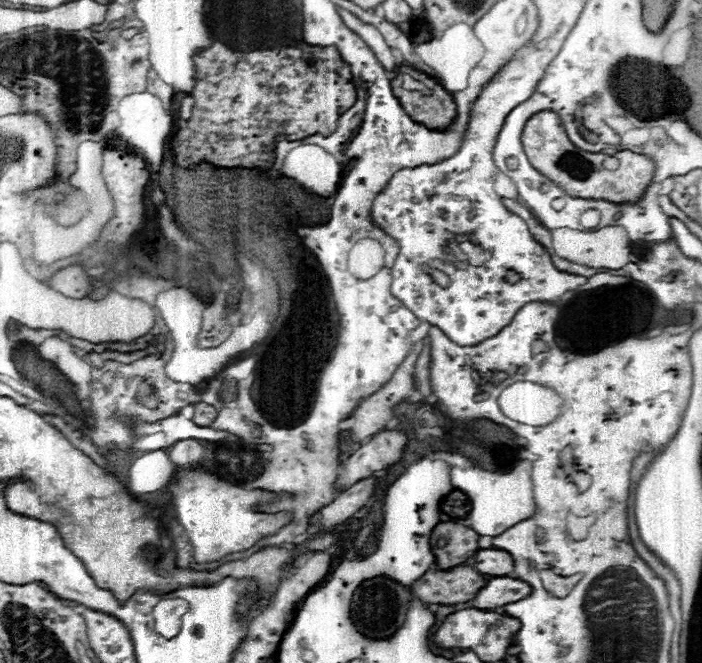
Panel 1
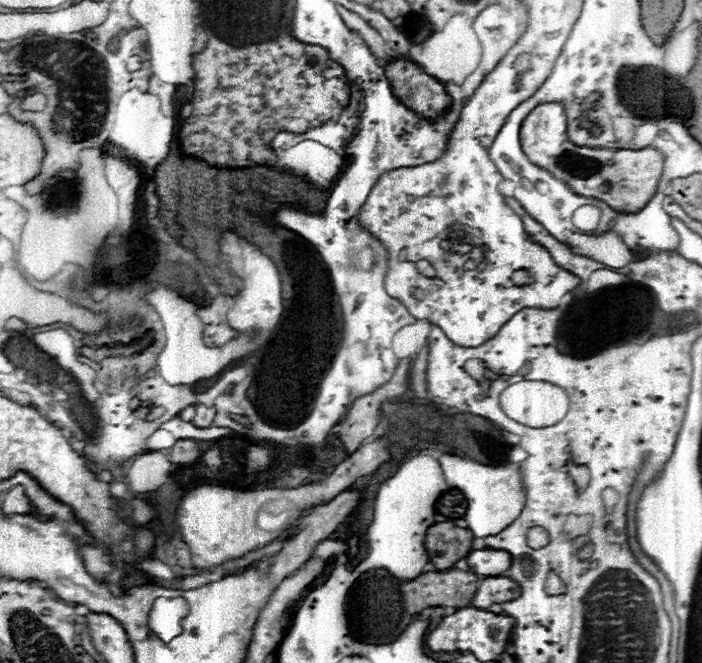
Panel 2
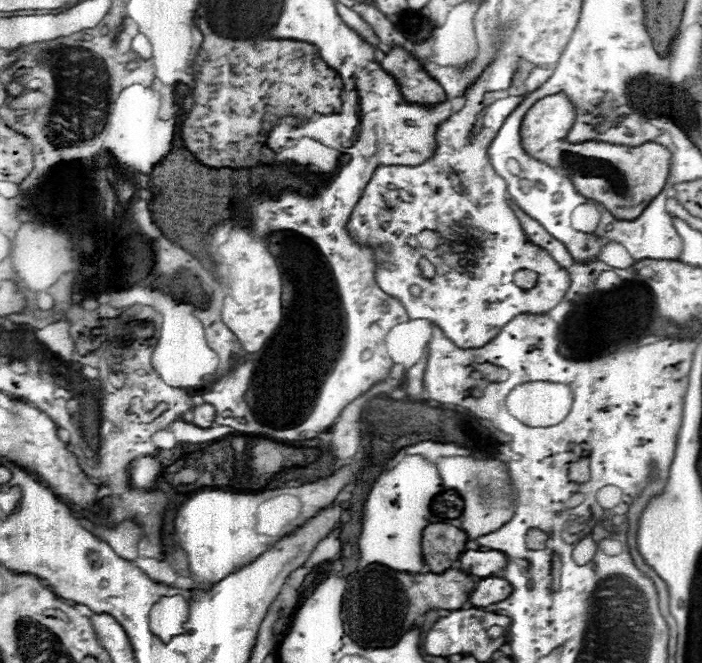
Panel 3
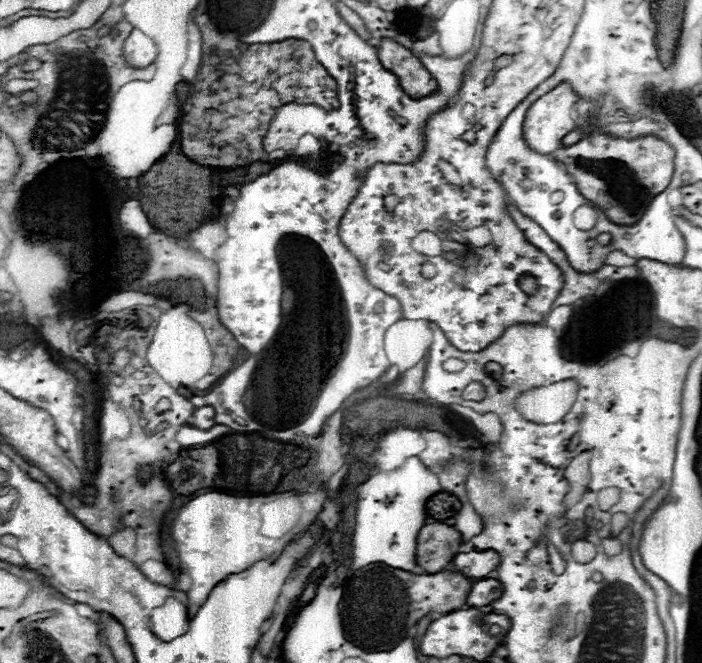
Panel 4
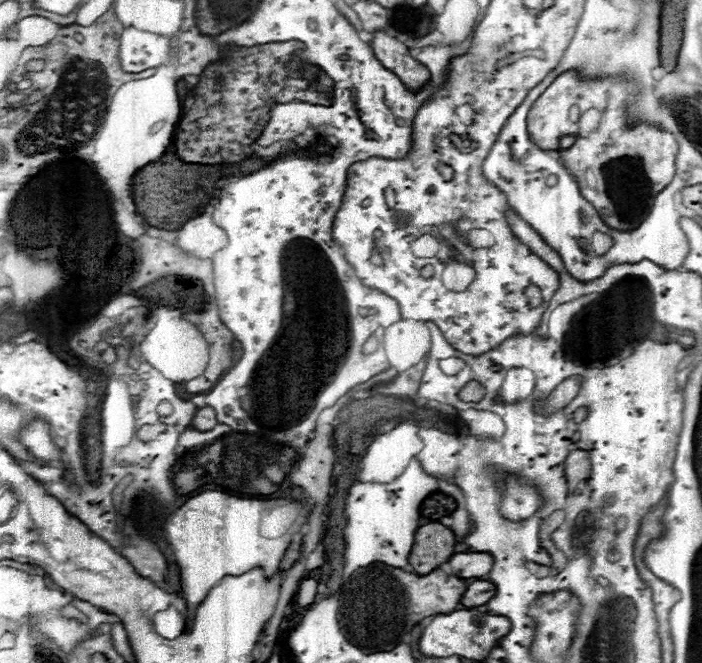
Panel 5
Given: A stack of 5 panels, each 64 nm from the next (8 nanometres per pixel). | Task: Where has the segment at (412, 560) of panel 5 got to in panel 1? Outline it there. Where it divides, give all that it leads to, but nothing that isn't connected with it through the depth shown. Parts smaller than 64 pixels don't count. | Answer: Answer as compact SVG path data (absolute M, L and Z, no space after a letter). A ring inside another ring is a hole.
M440 522L432 530L430 548L440 570L454 568L478 550L478 534L472 528L460 526L456 522Z

